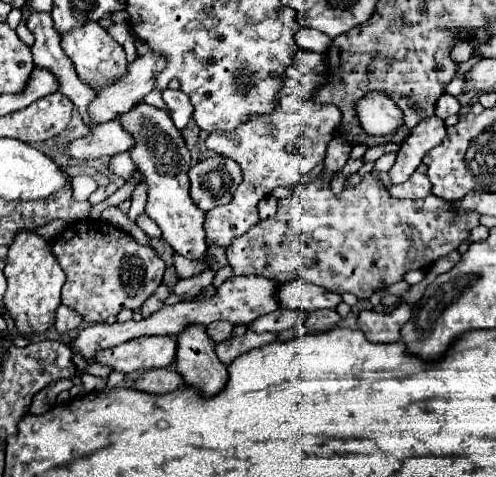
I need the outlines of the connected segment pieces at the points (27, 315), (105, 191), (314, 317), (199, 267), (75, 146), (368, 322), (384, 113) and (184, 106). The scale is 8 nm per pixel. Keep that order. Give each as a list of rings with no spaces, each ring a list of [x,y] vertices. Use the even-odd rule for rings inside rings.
[[[35,230],[21,232],[9,244],[9,252],[5,258],[3,274],[7,278],[7,290],[3,296],[5,308],[11,312],[15,326],[21,334],[45,332],[55,322],[55,310],[61,304],[61,286],[65,282],[65,274],[57,260],[49,252],[49,240],[35,234]]]
[[[107,184],[107,186],[103,186],[103,188],[97,188],[97,190],[89,196],[89,202],[91,202],[91,204],[99,204],[99,202],[107,200],[115,190],[117,190],[117,184]]]
[[[317,310],[317,312],[309,312],[307,316],[307,332],[325,332],[331,326],[339,324],[341,316],[335,310]]]
[[[175,254],[175,270],[179,274],[179,278],[191,278],[191,276],[197,276],[201,272],[205,272],[207,268],[211,268],[211,256],[207,256],[205,262],[193,262],[193,260],[187,260],[187,258],[181,258],[179,254]]]
[[[111,120],[95,126],[93,130],[89,130],[87,136],[73,140],[67,146],[67,154],[79,160],[91,160],[91,158],[103,158],[103,156],[111,158],[131,150],[133,144],[135,144],[133,136],[125,132],[121,122]]]
[[[399,304],[393,312],[383,314],[383,312],[373,312],[365,310],[359,314],[357,326],[363,330],[367,340],[371,342],[397,342],[401,338],[401,328],[409,320],[411,306],[409,304]]]
[[[369,94],[355,104],[365,132],[373,136],[393,134],[403,124],[403,112],[385,94]]]
[[[165,90],[163,100],[171,108],[171,118],[173,118],[175,126],[179,130],[183,130],[187,126],[189,118],[193,116],[193,106],[189,102],[189,96],[185,96],[185,92],[181,92],[181,90]]]

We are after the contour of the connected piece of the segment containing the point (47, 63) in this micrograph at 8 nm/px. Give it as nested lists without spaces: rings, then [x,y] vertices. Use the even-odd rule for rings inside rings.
[[[31,12],[31,16],[25,20],[25,24],[27,24],[27,28],[35,34],[35,44],[31,46],[31,54],[33,54],[33,62],[35,62],[35,66],[39,66],[39,68],[47,68],[47,70],[51,70],[51,72],[57,76],[57,80],[59,80],[59,84],[61,84],[61,92],[63,92],[65,96],[69,96],[69,100],[71,100],[71,102],[77,106],[77,110],[81,112],[83,122],[89,124],[87,106],[89,106],[91,100],[95,98],[95,90],[89,88],[85,82],[79,80],[79,76],[77,76],[75,68],[73,68],[73,62],[65,56],[63,48],[59,46],[61,36],[57,36],[57,30],[53,28],[53,18],[51,18],[49,14],[45,14],[45,12]]]

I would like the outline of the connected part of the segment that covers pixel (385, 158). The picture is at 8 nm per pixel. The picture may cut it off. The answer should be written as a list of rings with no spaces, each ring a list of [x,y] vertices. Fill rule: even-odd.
[[[391,152],[389,154],[384,154],[375,161],[373,170],[376,172],[388,172],[388,169],[391,169],[395,163],[397,153]]]

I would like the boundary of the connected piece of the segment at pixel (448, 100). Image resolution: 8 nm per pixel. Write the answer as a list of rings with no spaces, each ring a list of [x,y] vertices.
[[[445,94],[445,96],[441,96],[441,100],[437,100],[437,112],[435,112],[435,116],[437,118],[441,118],[441,120],[445,120],[447,116],[451,116],[451,114],[457,114],[459,112],[459,102],[457,102],[457,98],[455,96],[449,96],[449,94]]]

